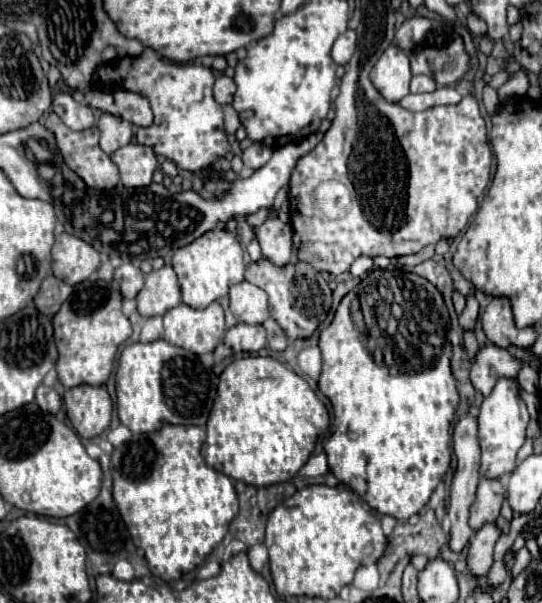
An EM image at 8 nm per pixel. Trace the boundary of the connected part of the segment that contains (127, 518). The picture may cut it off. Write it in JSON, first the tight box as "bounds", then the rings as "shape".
{"bounds":[111,425,239,581],"shape":[[[163,425],[163,429],[155,431],[155,433],[147,433],[147,435],[133,435],[133,439],[129,443],[123,443],[121,447],[117,447],[111,455],[111,463],[113,463],[113,477],[115,477],[115,505],[129,529],[129,535],[133,539],[133,543],[137,547],[141,547],[145,552],[145,559],[149,563],[149,569],[155,577],[161,577],[163,581],[175,581],[179,579],[183,573],[199,567],[203,563],[203,559],[223,541],[225,533],[227,533],[227,527],[231,523],[231,519],[237,515],[239,511],[239,503],[237,503],[237,493],[235,493],[235,487],[233,487],[233,481],[215,471],[213,467],[209,467],[203,457],[201,457],[201,445],[205,441],[205,431],[197,425]]]}

